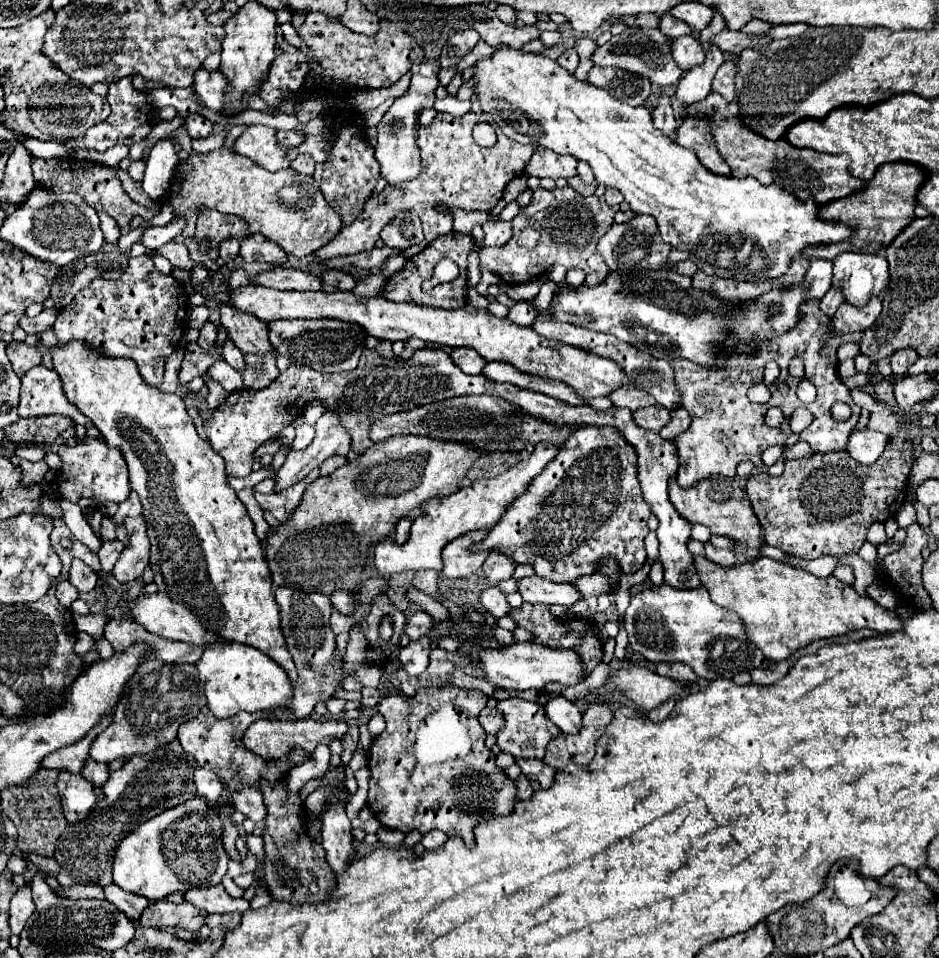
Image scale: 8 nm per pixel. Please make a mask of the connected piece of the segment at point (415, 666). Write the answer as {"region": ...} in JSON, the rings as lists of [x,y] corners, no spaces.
{"region":[[[423,636],[419,640],[409,642],[407,646],[401,648],[399,660],[409,676],[419,676],[423,670],[427,670],[429,664],[429,652],[431,652],[431,638]]]}

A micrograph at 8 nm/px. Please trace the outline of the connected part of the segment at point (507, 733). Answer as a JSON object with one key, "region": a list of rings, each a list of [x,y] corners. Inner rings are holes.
{"region":[[[507,698],[507,700],[497,702],[497,710],[505,718],[505,726],[497,732],[497,746],[503,752],[513,754],[515,758],[539,758],[539,760],[543,760],[547,744],[561,734],[561,730],[553,722],[547,720],[547,716],[543,714],[543,706],[537,702],[529,702],[523,698]],[[539,730],[541,730],[541,738],[537,736]]]}

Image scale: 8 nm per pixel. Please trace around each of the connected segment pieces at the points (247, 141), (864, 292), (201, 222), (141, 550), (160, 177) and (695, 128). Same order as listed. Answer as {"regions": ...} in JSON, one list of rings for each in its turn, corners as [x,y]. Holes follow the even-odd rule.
{"regions":[[[[249,126],[235,140],[233,150],[271,172],[277,172],[279,168],[287,168],[297,158],[295,148],[281,146],[275,138],[275,130],[267,126]]],[[[845,252],[833,260],[833,286],[841,288],[845,300],[853,306],[865,306],[871,297],[879,296],[889,286],[889,262],[879,254]]],[[[201,208],[199,214],[197,214],[197,228],[195,228],[195,234],[191,238],[185,238],[185,246],[189,250],[189,256],[191,260],[217,260],[219,258],[219,244],[227,238],[247,238],[249,236],[249,226],[243,218],[239,216],[233,216],[233,214],[221,214],[217,210],[211,210],[211,208]],[[203,238],[209,238],[211,244],[213,244],[213,250],[203,256],[199,250],[197,250],[197,242],[203,240]]],[[[141,516],[127,518],[125,528],[127,528],[131,546],[127,546],[121,552],[121,556],[113,568],[113,576],[117,578],[117,582],[137,580],[149,562],[149,546],[151,544],[147,538],[147,526],[145,526],[143,518]]],[[[169,138],[157,140],[157,144],[151,148],[147,156],[142,188],[152,200],[159,201],[166,195],[167,190],[169,192],[177,160],[179,156],[175,144]]],[[[681,124],[677,130],[677,144],[695,150],[699,162],[713,174],[725,174],[725,176],[731,174],[731,168],[717,152],[715,142],[707,132],[705,124]]]]}

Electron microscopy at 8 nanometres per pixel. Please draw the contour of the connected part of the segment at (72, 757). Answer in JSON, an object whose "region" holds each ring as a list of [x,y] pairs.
{"region":[[[113,708],[109,716],[105,716],[95,728],[92,728],[83,740],[79,740],[79,742],[75,742],[71,746],[65,746],[65,748],[61,748],[61,750],[57,750],[53,754],[49,754],[43,760],[41,766],[43,768],[55,768],[59,772],[67,770],[67,772],[73,772],[73,774],[81,774],[81,770],[85,766],[85,760],[87,760],[87,750],[89,750],[93,738],[96,738],[97,735],[109,726],[113,720],[114,711],[115,708]]]}

